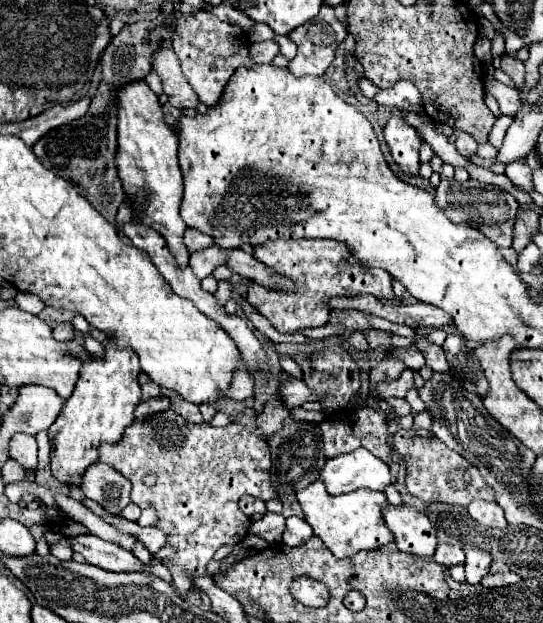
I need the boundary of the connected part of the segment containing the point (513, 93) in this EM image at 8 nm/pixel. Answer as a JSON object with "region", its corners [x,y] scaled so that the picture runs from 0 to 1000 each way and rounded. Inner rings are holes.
{"region":[[[906,127],[906,130],[895,136],[895,146],[902,146],[902,149],[913,156],[917,169],[921,169],[921,178],[924,178],[928,185],[943,185],[943,188],[947,188],[947,185],[958,178],[961,162],[958,162],[958,156],[954,156],[954,143],[936,140],[936,136],[928,136],[928,133]]]}

